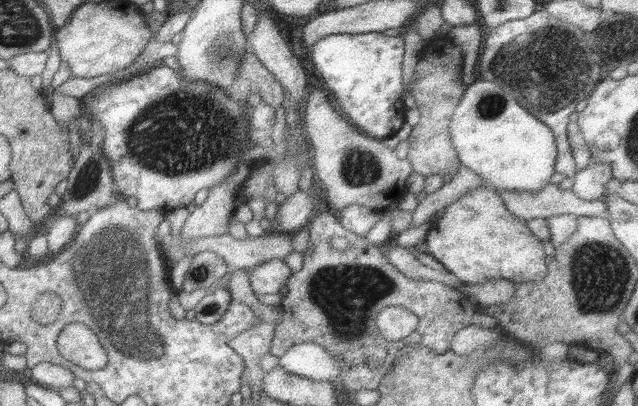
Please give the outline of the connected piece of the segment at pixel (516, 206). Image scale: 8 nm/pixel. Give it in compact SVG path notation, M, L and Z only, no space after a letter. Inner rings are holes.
M548 184L540 192L498 192L506 208L526 222L548 220L550 216L574 214L590 218L606 218L608 204L598 200L582 200L572 190L560 190L558 184Z

